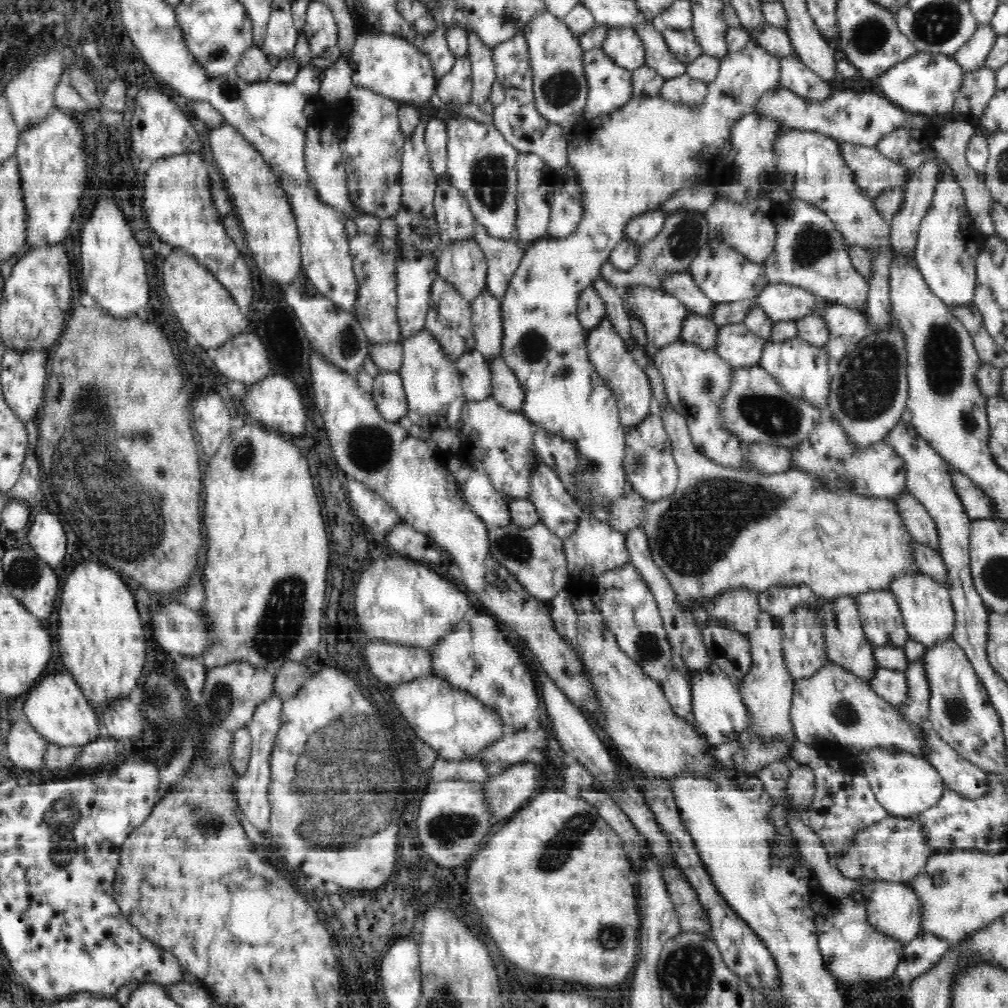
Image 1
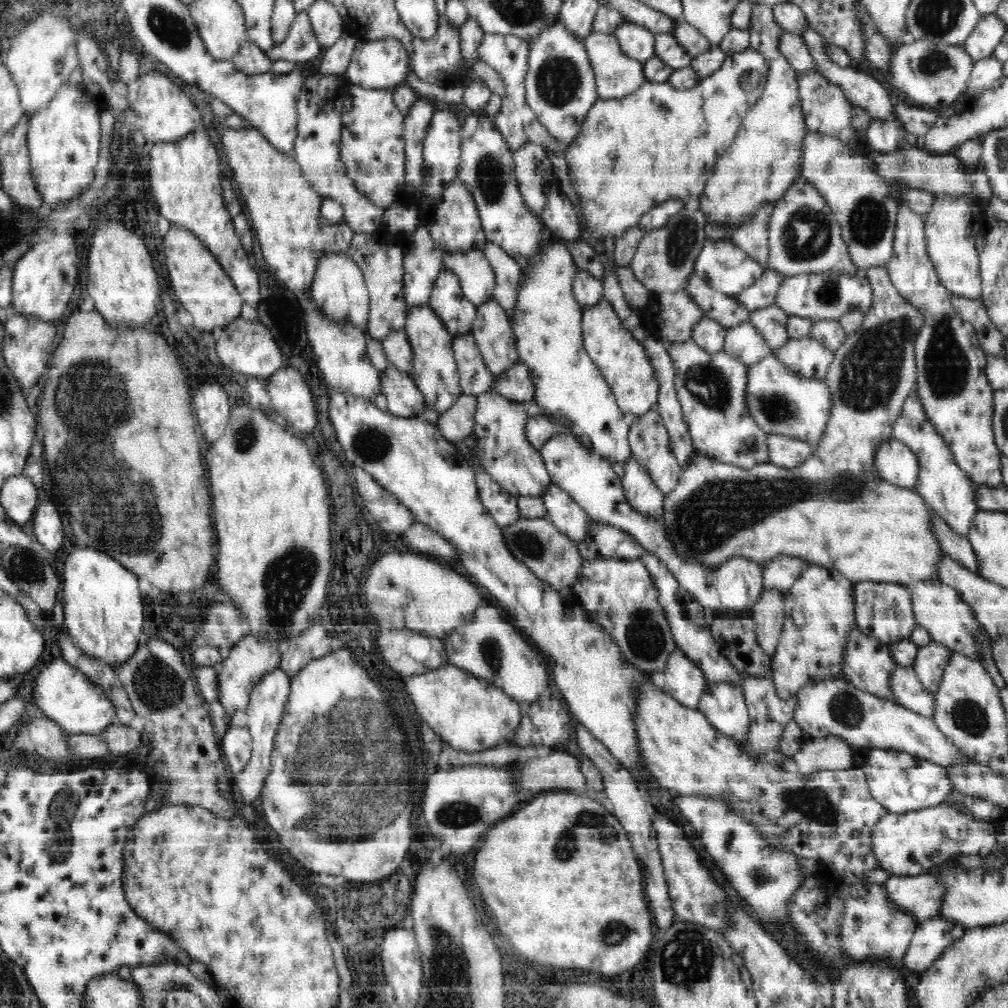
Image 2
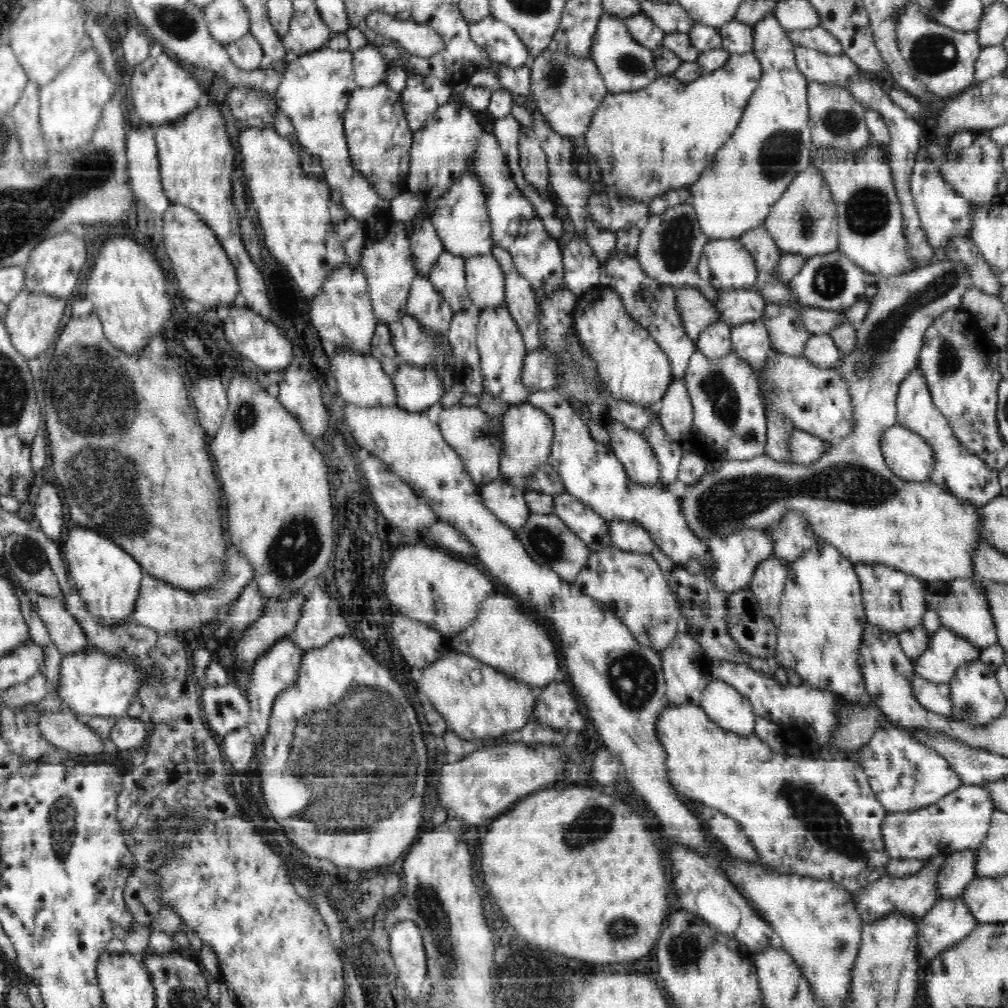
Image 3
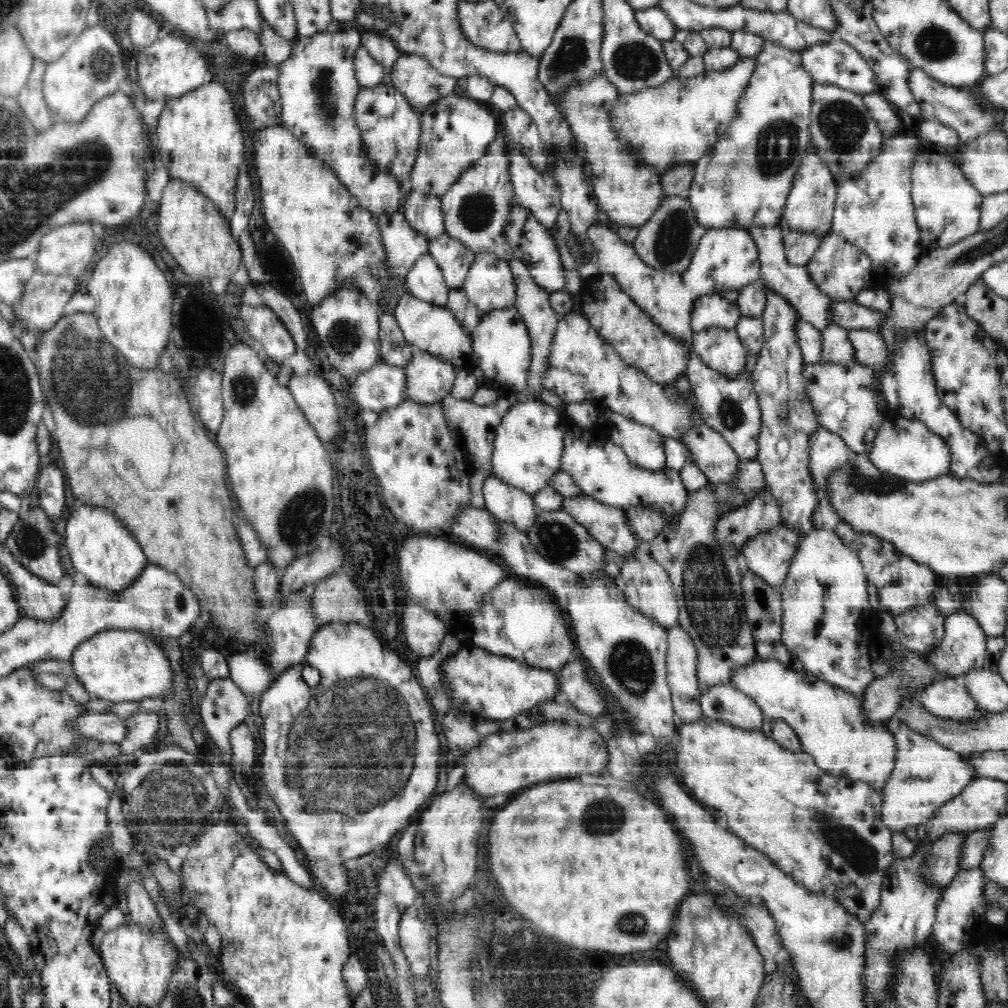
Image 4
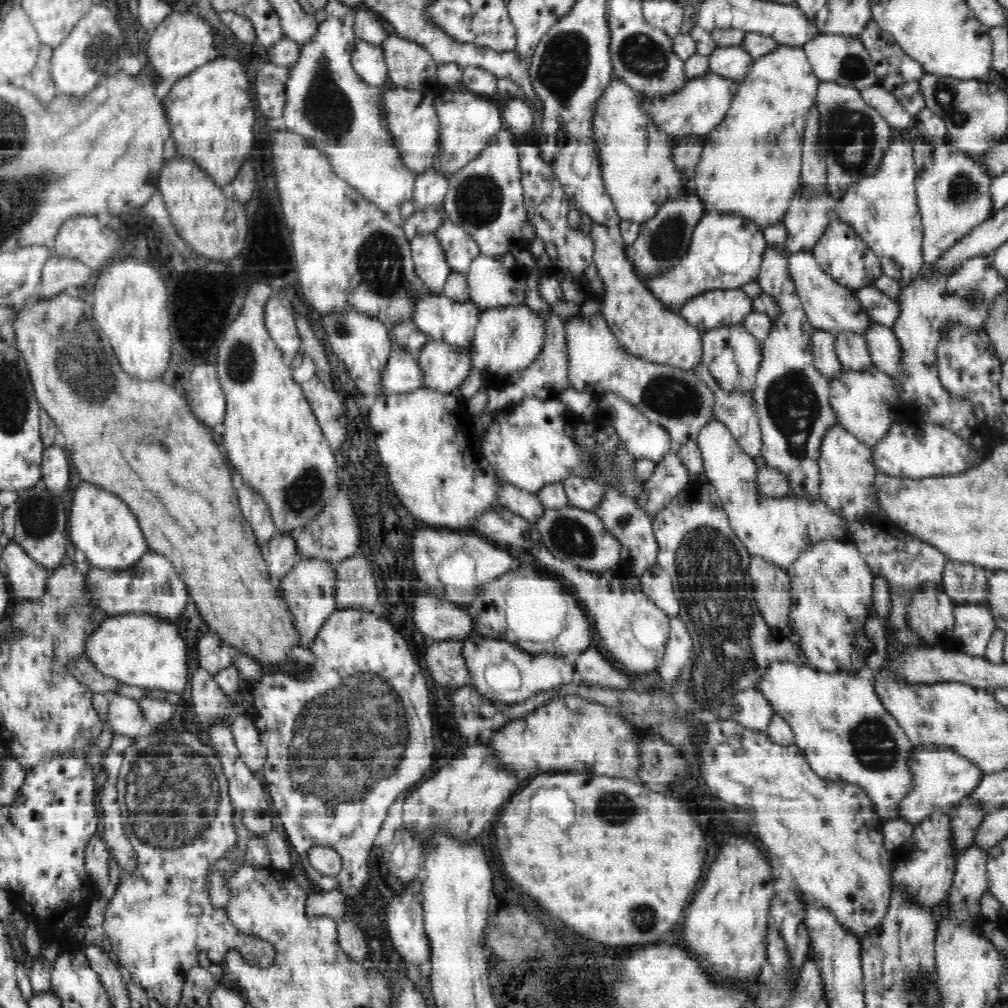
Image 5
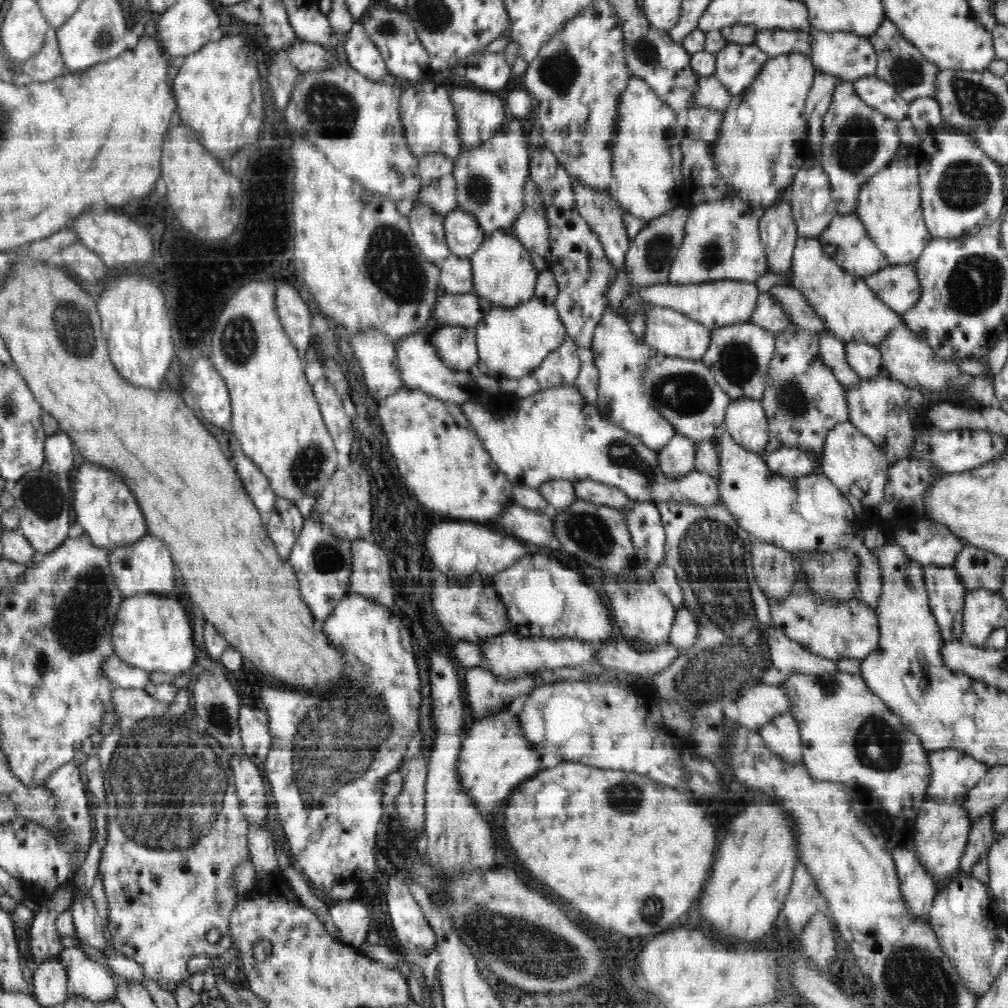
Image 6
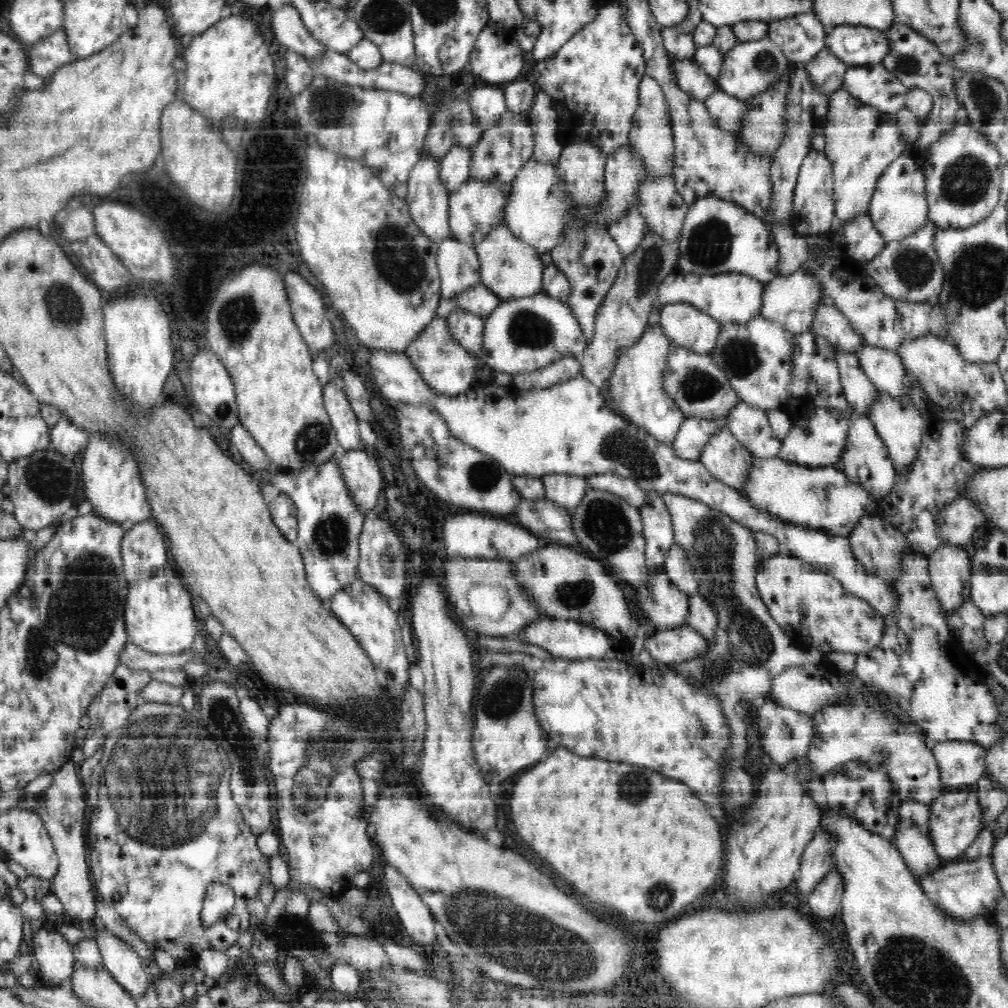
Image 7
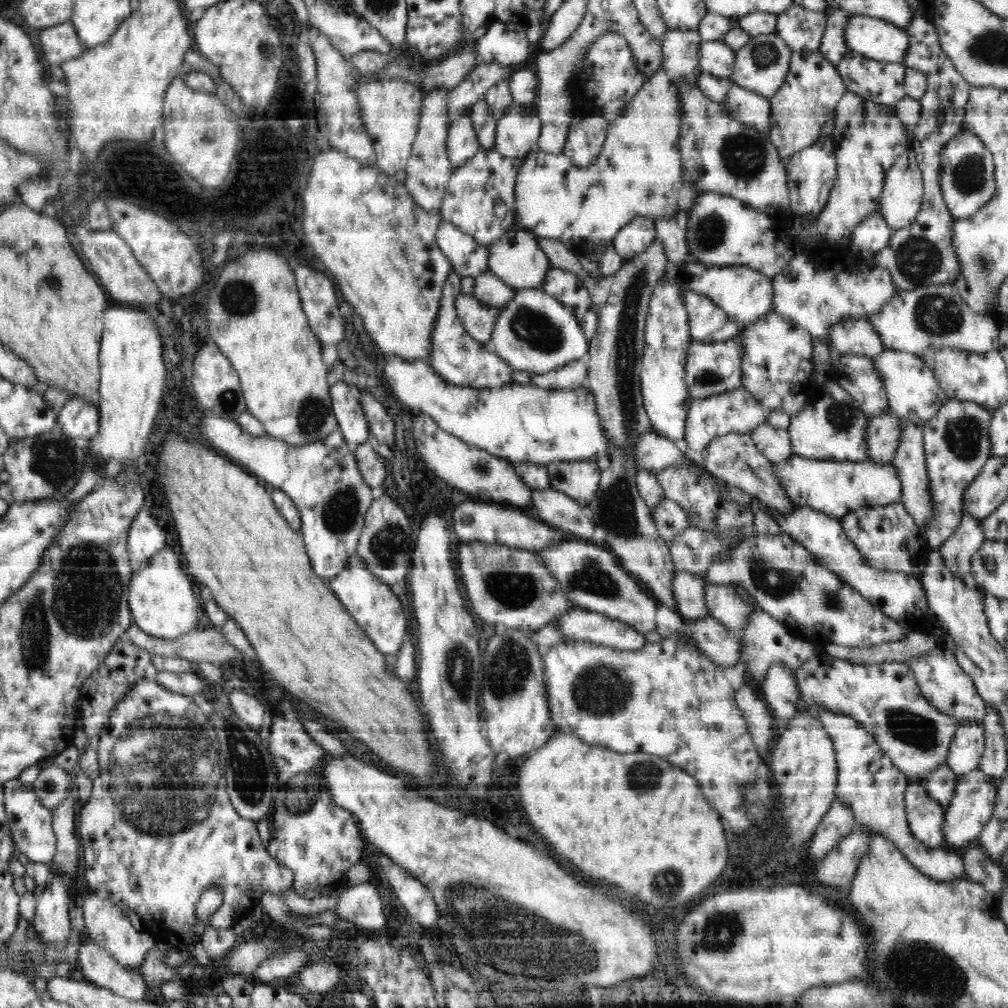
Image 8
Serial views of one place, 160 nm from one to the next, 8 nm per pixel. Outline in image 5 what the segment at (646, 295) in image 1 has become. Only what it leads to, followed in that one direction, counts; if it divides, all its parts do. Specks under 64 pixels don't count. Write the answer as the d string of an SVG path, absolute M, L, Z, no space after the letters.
M714 289L692 298L678 313L703 332L742 324L752 307L752 299L742 289Z

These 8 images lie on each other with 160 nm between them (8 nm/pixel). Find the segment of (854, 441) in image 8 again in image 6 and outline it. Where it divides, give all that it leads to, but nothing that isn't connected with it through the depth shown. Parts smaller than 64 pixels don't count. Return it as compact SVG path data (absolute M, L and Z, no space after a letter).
M778 448L764 455L765 463L776 476L796 480L820 471L821 461L816 453L801 452L798 448Z

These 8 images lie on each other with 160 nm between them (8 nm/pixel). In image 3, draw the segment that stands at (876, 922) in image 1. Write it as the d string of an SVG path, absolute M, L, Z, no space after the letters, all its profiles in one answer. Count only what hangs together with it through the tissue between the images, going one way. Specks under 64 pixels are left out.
M976 850L958 851L945 860L936 878L937 900L954 898L963 894L966 886L977 876L975 852Z

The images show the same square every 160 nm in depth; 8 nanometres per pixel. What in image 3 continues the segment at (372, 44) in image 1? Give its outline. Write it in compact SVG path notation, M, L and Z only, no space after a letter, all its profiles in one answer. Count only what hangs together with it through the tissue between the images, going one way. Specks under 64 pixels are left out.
M367 46L354 52L352 68L358 87L369 88L386 80L386 60L378 48Z

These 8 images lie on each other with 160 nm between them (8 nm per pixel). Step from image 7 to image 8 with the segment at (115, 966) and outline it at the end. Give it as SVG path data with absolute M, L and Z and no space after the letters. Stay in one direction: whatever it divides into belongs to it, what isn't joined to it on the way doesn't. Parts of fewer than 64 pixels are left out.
M95 892L87 895L78 902L83 907L84 930L88 932L90 938L94 939L102 947L106 947L114 955L114 959L122 964L122 966L130 967L130 969L140 969L146 953L152 947L156 946L156 943L146 938L144 932L134 921L130 921L126 913L120 909L118 904L114 905L112 900L100 898Z

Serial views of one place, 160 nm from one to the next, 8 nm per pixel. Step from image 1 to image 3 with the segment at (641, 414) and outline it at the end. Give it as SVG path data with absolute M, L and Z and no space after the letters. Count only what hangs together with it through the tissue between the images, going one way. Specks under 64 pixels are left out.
M594 286L579 297L573 314L574 329L580 344L596 361L602 384L618 401L632 401L644 407L658 406L673 381L668 355L652 335L630 317L620 295L610 287Z

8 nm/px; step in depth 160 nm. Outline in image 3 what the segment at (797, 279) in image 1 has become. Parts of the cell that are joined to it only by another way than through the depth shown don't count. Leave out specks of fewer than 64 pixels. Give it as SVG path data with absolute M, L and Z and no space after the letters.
M811 163L792 179L786 192L772 206L764 225L781 253L800 253L808 260L817 254L839 250L839 222L824 175Z

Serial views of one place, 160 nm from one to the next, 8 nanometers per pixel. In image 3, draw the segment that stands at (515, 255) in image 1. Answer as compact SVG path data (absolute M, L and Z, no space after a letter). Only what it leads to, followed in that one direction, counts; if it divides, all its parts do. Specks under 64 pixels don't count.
M498 245L492 247L492 255L496 257L504 273L504 307L510 311L522 333L528 351L540 350L540 325L537 324L536 295L531 284L518 272L512 255Z

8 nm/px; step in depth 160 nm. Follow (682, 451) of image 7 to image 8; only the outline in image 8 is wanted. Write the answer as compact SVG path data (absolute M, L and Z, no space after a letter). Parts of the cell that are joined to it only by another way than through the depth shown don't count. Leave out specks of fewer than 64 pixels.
M744 385L739 386L734 392L693 400L689 406L683 439L692 450L700 452L714 437L721 437L732 431L749 434L754 427L760 426L761 423L766 424L769 411L768 407L752 398L752 395L744 389Z

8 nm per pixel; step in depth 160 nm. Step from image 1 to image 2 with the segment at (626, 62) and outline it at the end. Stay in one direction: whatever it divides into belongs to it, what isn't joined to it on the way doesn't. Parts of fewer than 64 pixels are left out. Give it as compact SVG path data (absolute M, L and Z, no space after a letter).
M623 23L613 37L628 58L644 63L655 56L655 35L638 24Z

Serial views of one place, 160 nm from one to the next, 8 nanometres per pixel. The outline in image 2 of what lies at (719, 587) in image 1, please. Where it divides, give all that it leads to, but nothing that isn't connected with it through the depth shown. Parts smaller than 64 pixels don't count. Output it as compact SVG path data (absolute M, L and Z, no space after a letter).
M870 266L866 268L865 276L873 290L873 304L868 311L864 312L865 317L860 328L854 334L848 335L844 344L834 351L833 361L824 378L825 384L828 385L828 392L832 393L832 410L830 410L828 426L826 426L820 442L814 446L810 458L806 458L804 462L800 463L800 466L793 469L776 466L770 463L770 461L760 463L751 469L744 469L732 464L718 462L707 455L697 453L685 464L678 484L674 487L672 493L664 499L661 520L665 530L669 533L669 542L673 545L672 547L687 562L696 560L706 568L716 568L716 566L724 564L728 558L740 556L756 562L761 568L765 569L778 556L796 556L803 560L806 566L822 566L829 571L836 570L842 578L846 578L852 584L872 581L876 583L898 583L908 587L910 584L920 580L938 579L939 570L937 569L941 559L946 554L940 549L939 541L933 532L933 528L931 528L931 518L934 512L925 505L924 498L920 497L915 488L910 490L896 488L888 481L881 480L880 476L876 476L876 472L873 472L873 459L876 450L880 448L883 442L892 439L893 424L895 418L899 417L902 412L903 402L907 400L912 391L917 390L914 344L918 331L921 326L924 326L924 317L922 317L922 311L915 308L908 300L905 302L902 295L898 294L898 289L894 288L894 285L890 282L890 277L884 266Z

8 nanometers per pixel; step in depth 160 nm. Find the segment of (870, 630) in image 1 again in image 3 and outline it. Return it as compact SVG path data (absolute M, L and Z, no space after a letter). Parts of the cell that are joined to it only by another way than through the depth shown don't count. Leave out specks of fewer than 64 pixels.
M856 565L855 570L860 581L867 624L874 625L885 633L900 635L904 632L908 633L910 629L923 622L927 611L924 602L925 582L912 574L889 569L888 566Z

